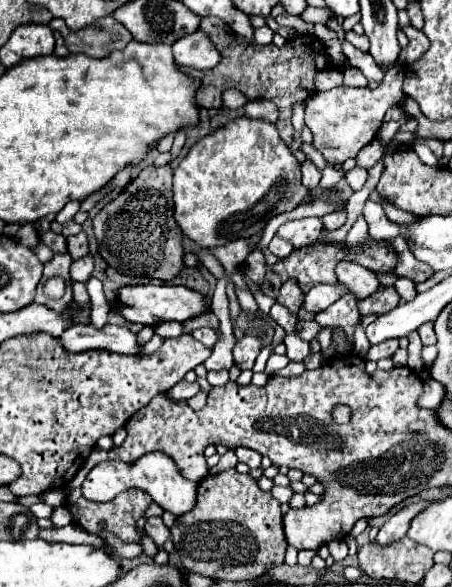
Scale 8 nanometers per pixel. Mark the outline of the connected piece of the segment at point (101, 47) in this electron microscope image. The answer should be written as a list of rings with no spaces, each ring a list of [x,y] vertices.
[[[102,17],[94,25],[80,31],[68,29],[62,19],[52,19],[48,25],[52,31],[62,33],[70,53],[86,53],[98,59],[110,55],[116,49],[124,49],[132,41],[128,29],[112,17]]]

